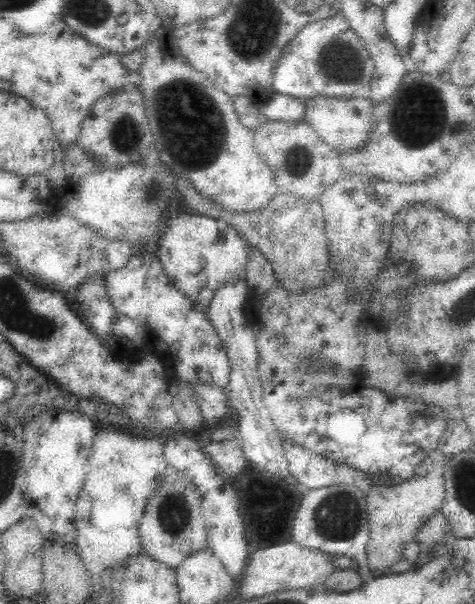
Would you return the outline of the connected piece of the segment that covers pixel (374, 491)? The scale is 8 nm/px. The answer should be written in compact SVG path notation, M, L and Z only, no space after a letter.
M437 448L426 454L411 478L398 485L371 486L366 494L369 538L366 546L368 567L373 575L390 574L404 566L405 544L415 538L420 526L440 512L445 502L444 466L446 456Z

